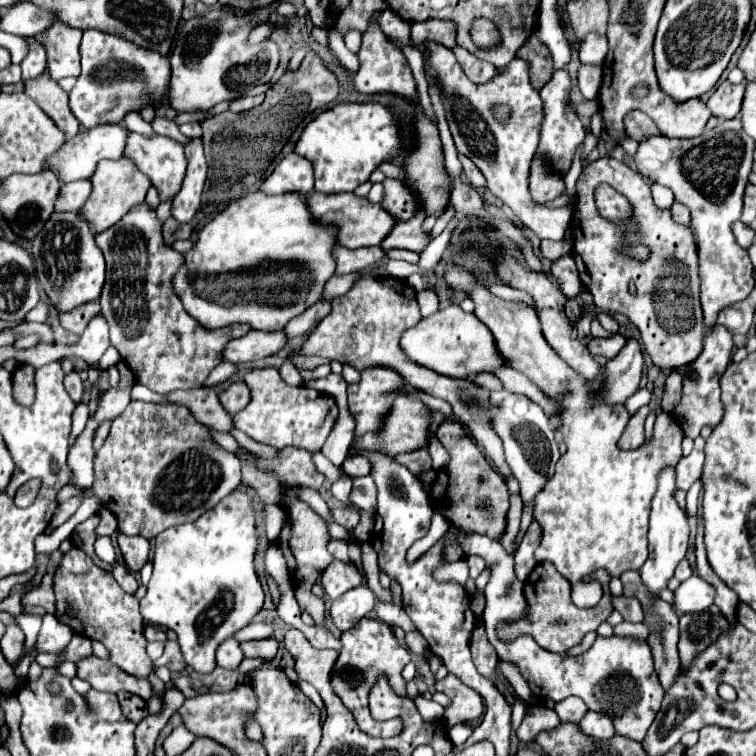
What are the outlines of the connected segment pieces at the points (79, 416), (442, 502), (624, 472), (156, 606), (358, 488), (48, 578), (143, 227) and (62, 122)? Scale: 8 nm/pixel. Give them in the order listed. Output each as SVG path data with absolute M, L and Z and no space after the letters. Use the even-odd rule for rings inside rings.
M77 403L75 411L73 411L73 429L71 429L71 437L69 437L71 447L73 447L73 441L77 439L77 435L81 435L81 431L85 429L87 417L89 417L89 409L87 409L87 405L85 405L85 403Z
M441 421L437 429L437 439L449 453L449 463L437 473L433 483L435 489L441 491L437 511L459 531L463 533L479 533L489 539L501 539L507 529L507 509L509 509L509 489L503 477L489 465L483 457L467 429L457 421Z
M457 263L445 265L443 279L449 289L465 291L473 299L475 315L493 333L503 361L511 369L527 375L551 401L561 403L557 431L563 435L567 451L557 461L555 475L535 497L533 517L543 527L543 539L535 551L535 559L539 563L551 561L561 575L576 585L571 592L576 606L593 607L603 595L602 586L595 580L584 581L585 575L595 569L607 569L611 577L619 577L627 569L639 569L647 559L649 509L657 489L657 473L681 459L681 427L673 423L669 413L661 413L650 442L644 441L637 451L619 449L619 435L629 421L627 409L621 403L611 405L599 399L587 379L555 355L541 335L535 309L495 297L477 277L465 277L465 267Z
M241 489L227 495L215 509L207 511L193 523L183 523L169 527L155 539L153 555L153 577L147 585L147 595L141 599L141 615L145 621L161 627L169 627L177 633L181 653L195 671L211 673L217 667L215 651L217 647L233 637L239 629L251 623L251 619L263 607L263 587L255 575L253 557L255 557L257 537L255 537L255 517L253 517L253 499Z
M357 477L353 479L353 491L351 491L351 501L355 507L361 507L369 513L377 511L377 489L373 479L367 477Z
M51 563L47 567L47 573L39 585L39 589L33 589L23 597L23 605L41 605L47 609L47 613L55 613L55 595L53 595L53 575L55 575L57 563Z
M141 203L129 211L119 223L95 235L97 247L103 251L107 261L107 279L101 291L101 315L111 327L111 345L119 351L121 359L133 371L135 381L149 387L157 393L169 393L175 389L201 387L209 371L221 363L221 351L227 341L243 337L249 331L249 325L227 325L221 329L207 329L197 319L193 319L181 305L179 297L173 293L171 279L181 267L183 257L165 245L161 235L163 223L159 221L155 209L147 203Z
M49 69L41 73L37 79L27 79L23 81L25 93L65 131L67 139L77 135L79 123L75 115L69 111L69 95L51 79Z

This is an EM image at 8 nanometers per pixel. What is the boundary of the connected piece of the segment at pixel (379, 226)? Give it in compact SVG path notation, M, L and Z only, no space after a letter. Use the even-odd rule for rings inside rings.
M311 193L305 197L307 209L313 215L313 221L319 225L331 225L335 227L335 243L341 247L357 249L357 247L371 247L385 239L385 235L393 229L397 223L395 217L391 217L385 209L381 209L375 203L369 203L367 199L355 197L353 193L341 193L341 195L325 195L325 193Z

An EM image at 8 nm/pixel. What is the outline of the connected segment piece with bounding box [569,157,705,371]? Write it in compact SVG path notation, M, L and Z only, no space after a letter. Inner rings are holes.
M601 157L589 161L577 181L577 201L571 219L573 259L577 263L581 283L591 291L597 311L623 313L639 329L645 353L653 365L663 371L679 371L697 359L703 347L703 315L699 305L699 275L697 247L689 227L671 219L669 209L659 209L653 203L647 181L623 161ZM599 183L609 183L623 193L633 205L643 241L651 247L649 261L633 261L615 251L621 243L615 225L597 213L593 191ZM629 285L637 287L637 295L629 293Z

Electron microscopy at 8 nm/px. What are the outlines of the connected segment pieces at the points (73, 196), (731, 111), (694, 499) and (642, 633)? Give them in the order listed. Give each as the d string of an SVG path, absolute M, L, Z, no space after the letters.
M87 179L83 181L73 181L61 187L57 201L55 201L55 211L77 211L81 205L87 201L91 193L91 183Z
M723 81L713 95L707 101L707 107L711 109L713 115L723 117L723 119L733 119L739 115L741 111L741 101L743 101L743 91L745 91L745 83L741 85L733 85L729 81Z
M702 477L699 478L691 489L689 489L689 493L687 493L687 513L689 515L695 515L697 513L697 507L699 507L699 493L703 488L703 480Z
M627 621L619 623L613 631L614 635L629 637L629 639L647 639L647 635L649 635L649 631L645 629L643 623L635 625L635 623L627 623Z

